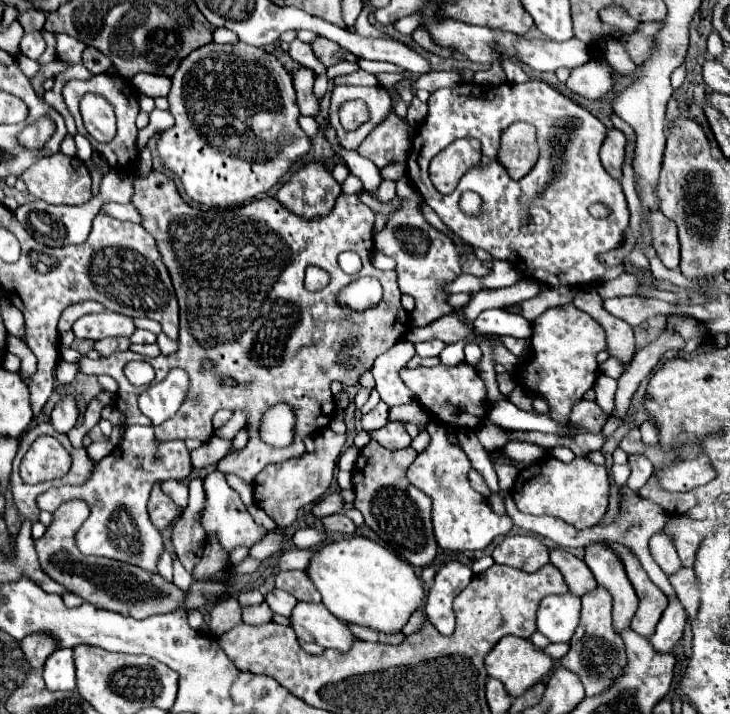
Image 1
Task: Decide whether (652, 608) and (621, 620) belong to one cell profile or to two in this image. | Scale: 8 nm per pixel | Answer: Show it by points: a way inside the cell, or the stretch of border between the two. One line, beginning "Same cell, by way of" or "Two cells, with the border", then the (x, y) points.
Two cells, with the border (622, 562), (625, 573), (627, 573), (627, 577), (633, 584), (637, 597), (639, 597), (639, 608), (631, 619), (630, 627)

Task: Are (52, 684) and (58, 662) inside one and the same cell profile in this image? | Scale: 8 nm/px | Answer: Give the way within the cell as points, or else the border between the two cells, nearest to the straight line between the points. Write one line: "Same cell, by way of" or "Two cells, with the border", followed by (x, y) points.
Same cell, by way of (55, 671)

